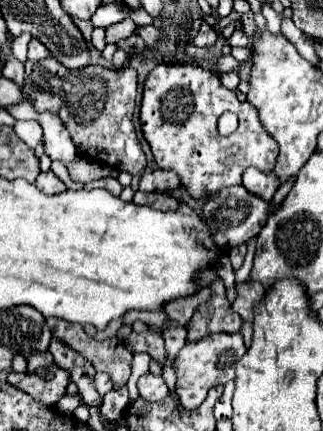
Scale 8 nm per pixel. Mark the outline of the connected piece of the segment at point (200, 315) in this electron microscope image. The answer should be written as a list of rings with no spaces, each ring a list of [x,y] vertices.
[[[217,279],[215,283],[211,283],[211,287],[213,287],[211,303],[203,303],[203,307],[195,311],[195,315],[191,317],[187,325],[189,341],[199,341],[213,333],[239,333],[241,331],[243,319],[239,313],[231,309],[231,303],[227,301],[227,295],[225,295],[223,281]]]

